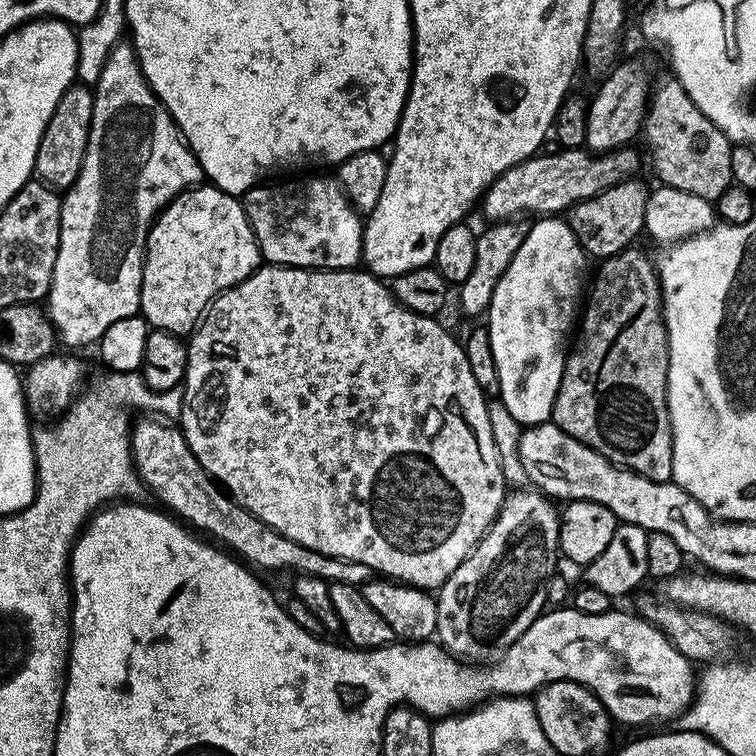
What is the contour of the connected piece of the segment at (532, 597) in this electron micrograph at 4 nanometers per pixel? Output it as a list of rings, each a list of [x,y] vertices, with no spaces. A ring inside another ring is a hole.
[[[528,486],[521,487],[519,490],[509,491],[505,495],[500,507],[500,513],[496,515],[495,522],[489,526],[488,533],[476,543],[476,549],[460,563],[458,570],[454,570],[454,574],[450,574],[450,578],[446,578],[446,582],[440,585],[435,593],[436,609],[438,610],[435,639],[449,656],[455,656],[461,662],[471,662],[476,666],[484,666],[489,662],[495,662],[508,651],[510,646],[514,646],[514,642],[518,642],[518,638],[522,638],[522,634],[526,634],[526,630],[530,630],[532,623],[545,611],[546,605],[549,603],[547,587],[541,585],[551,579],[553,573],[557,571],[556,560],[558,561],[558,553],[560,551],[560,518],[557,509],[552,509],[552,504],[553,501],[545,496],[543,492],[533,490]]]

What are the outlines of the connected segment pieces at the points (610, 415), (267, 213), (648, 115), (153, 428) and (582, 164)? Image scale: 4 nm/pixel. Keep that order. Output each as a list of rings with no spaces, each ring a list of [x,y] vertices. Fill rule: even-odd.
[[[629,246],[623,252],[607,257],[601,263],[604,265],[597,272],[595,269],[591,277],[590,291],[587,293],[586,303],[583,305],[582,315],[578,320],[578,331],[575,333],[574,343],[564,361],[564,373],[552,407],[552,420],[566,434],[590,446],[598,454],[607,458],[611,464],[627,468],[629,472],[637,472],[639,476],[645,476],[654,482],[669,482],[672,480],[672,423],[668,417],[668,331],[664,325],[664,309],[657,265],[642,249],[636,247]]]
[[[304,174],[301,180],[288,180],[292,178],[284,178],[281,184],[272,184],[276,182],[261,182],[255,188],[244,193],[242,203],[244,206],[244,213],[252,227],[252,233],[256,239],[256,244],[260,248],[261,257],[269,265],[283,266],[286,268],[311,268],[313,270],[352,270],[361,263],[364,255],[364,225],[365,221],[362,219],[361,213],[357,212],[356,207],[348,201],[348,196],[344,193],[344,189],[340,187],[339,179],[332,180],[328,174]]]
[[[675,78],[664,80],[651,89],[644,114],[643,140],[661,185],[716,202],[734,184],[730,170],[733,141],[694,106],[691,91]]]
[[[140,418],[137,424],[135,421],[131,425],[130,435],[132,464],[140,476],[141,485],[147,491],[149,488],[169,513],[175,514],[197,533],[219,542],[253,569],[265,568],[268,572],[284,572],[289,568],[292,574],[322,578],[329,584],[363,586],[367,580],[373,579],[374,573],[370,566],[362,566],[362,562],[350,562],[346,558],[327,556],[318,550],[310,550],[286,538],[286,534],[274,530],[250,510],[243,508],[208,475],[175,423],[165,422],[160,418]]]
[[[625,146],[616,148],[613,152],[593,154],[584,148],[566,148],[556,150],[556,153],[545,151],[543,154],[531,156],[521,164],[514,165],[499,176],[489,188],[484,191],[482,208],[484,204],[485,221],[499,222],[513,218],[523,217],[524,212],[540,212],[536,214],[564,214],[578,202],[591,196],[597,196],[602,190],[620,184],[626,179],[637,175],[636,167],[640,164],[640,156],[635,152],[635,147]]]

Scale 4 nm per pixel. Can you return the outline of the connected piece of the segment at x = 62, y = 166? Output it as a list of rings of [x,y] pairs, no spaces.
[[[81,82],[72,83],[62,94],[62,98],[58,98],[58,106],[54,106],[54,114],[50,114],[50,122],[46,122],[42,142],[38,142],[38,154],[34,169],[35,179],[57,190],[67,190],[74,186],[82,162],[86,158],[86,146],[90,138],[90,122],[93,118],[93,89]]]

